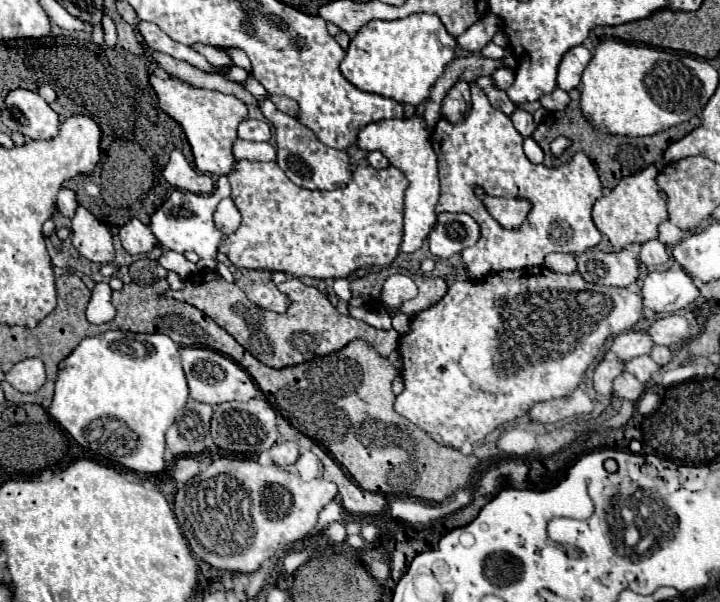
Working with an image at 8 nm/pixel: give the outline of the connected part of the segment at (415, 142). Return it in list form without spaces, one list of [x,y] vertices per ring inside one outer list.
[[[410,116],[404,120],[382,120],[364,126],[358,130],[356,146],[360,150],[382,152],[392,166],[402,170],[410,182],[406,190],[406,208],[404,208],[404,240],[400,244],[400,250],[404,254],[412,254],[422,248],[422,242],[426,240],[428,232],[436,224],[436,202],[438,202],[438,172],[436,172],[436,154],[430,146],[430,134],[424,128],[424,118]]]

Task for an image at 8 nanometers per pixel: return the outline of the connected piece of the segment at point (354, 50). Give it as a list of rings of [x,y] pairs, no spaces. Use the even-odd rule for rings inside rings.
[[[412,14],[400,20],[372,20],[352,38],[340,72],[364,92],[392,98],[400,104],[420,106],[430,98],[430,88],[454,60],[458,42],[434,14]]]

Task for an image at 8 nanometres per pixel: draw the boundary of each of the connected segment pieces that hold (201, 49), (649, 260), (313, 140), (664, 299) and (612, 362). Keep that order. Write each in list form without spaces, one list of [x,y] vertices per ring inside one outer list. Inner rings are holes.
[[[194,44],[192,46],[198,54],[202,54],[212,66],[224,66],[224,64],[232,64],[228,54],[220,48],[214,48],[214,46],[206,46],[206,44]]]
[[[648,240],[640,246],[640,252],[638,252],[640,260],[646,264],[646,266],[658,266],[658,264],[664,264],[668,262],[668,250],[666,246],[660,242],[660,240]]]
[[[260,100],[260,110],[276,130],[276,150],[278,150],[276,162],[296,186],[306,190],[334,190],[350,182],[352,170],[346,152],[324,146],[310,128],[300,124],[296,118],[280,112],[272,100]]]
[[[674,266],[666,272],[650,272],[642,286],[644,306],[654,312],[680,312],[700,296],[700,284],[686,270]]]
[[[608,354],[594,370],[594,388],[600,394],[612,394],[612,382],[618,374],[624,372],[624,360]]]

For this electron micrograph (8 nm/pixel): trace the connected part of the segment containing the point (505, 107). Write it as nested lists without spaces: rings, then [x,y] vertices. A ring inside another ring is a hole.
[[[482,76],[480,80],[476,80],[476,84],[478,84],[480,88],[484,88],[484,92],[486,92],[488,98],[490,98],[490,104],[492,104],[494,108],[498,108],[498,110],[502,110],[502,112],[508,112],[508,114],[516,110],[516,106],[512,104],[512,100],[508,100],[506,92],[504,92],[504,90],[498,90],[498,88],[494,86],[492,78]]]

